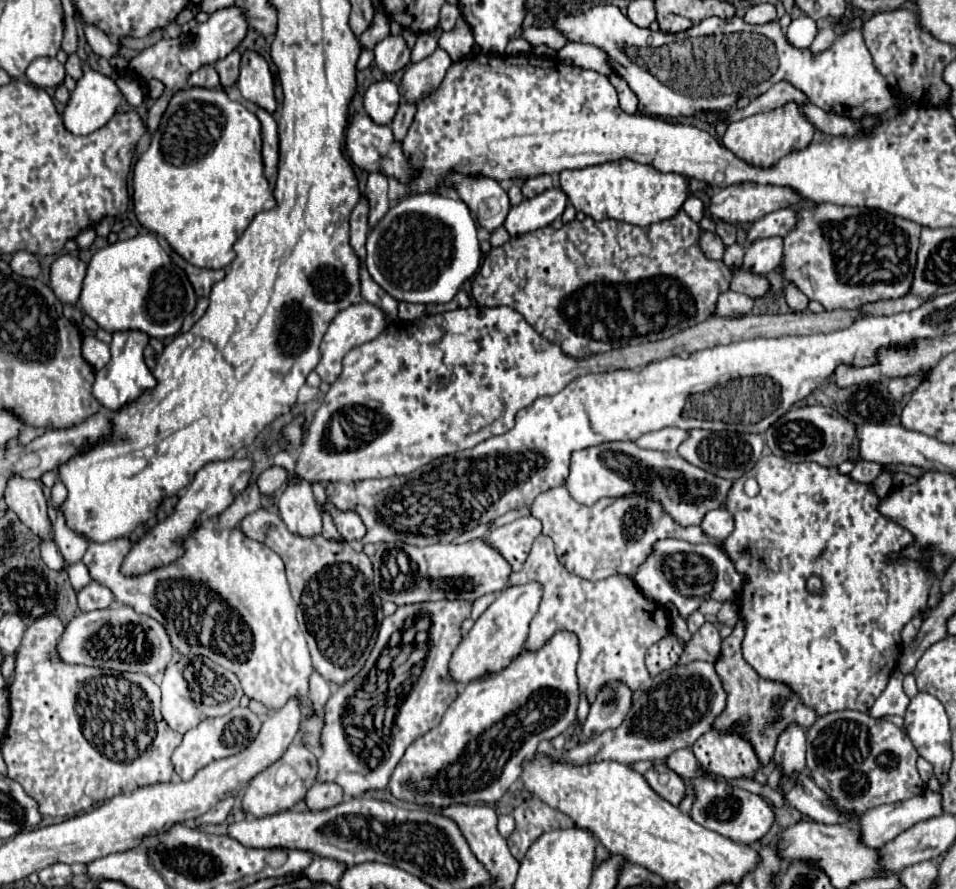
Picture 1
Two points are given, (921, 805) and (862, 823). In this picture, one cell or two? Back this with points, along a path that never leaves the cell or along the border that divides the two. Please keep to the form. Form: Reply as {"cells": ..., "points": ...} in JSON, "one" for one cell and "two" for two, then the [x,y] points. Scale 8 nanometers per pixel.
{"cells":"one","points":[[892,818]]}

